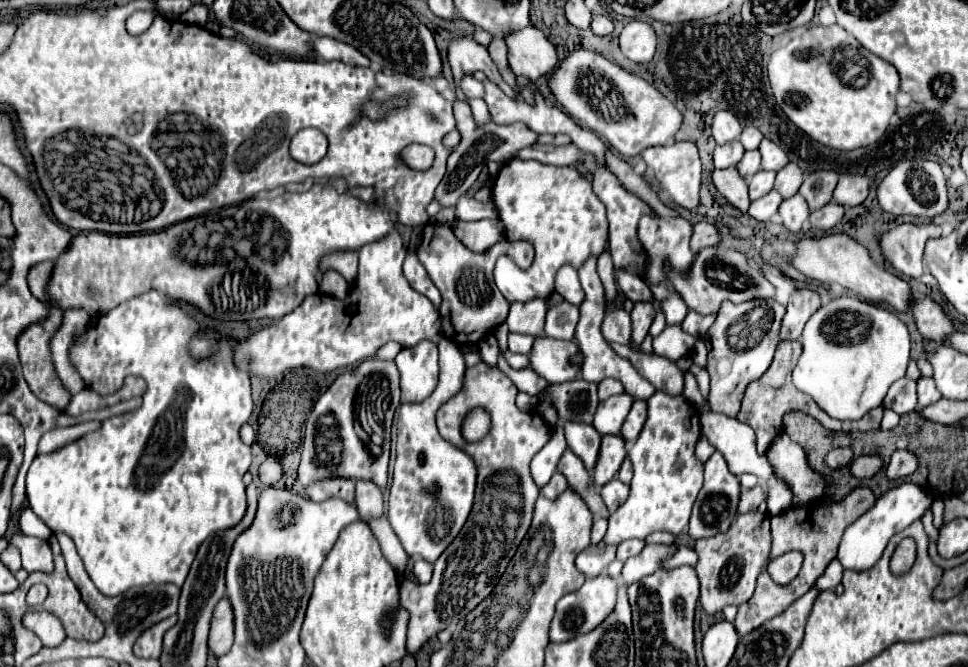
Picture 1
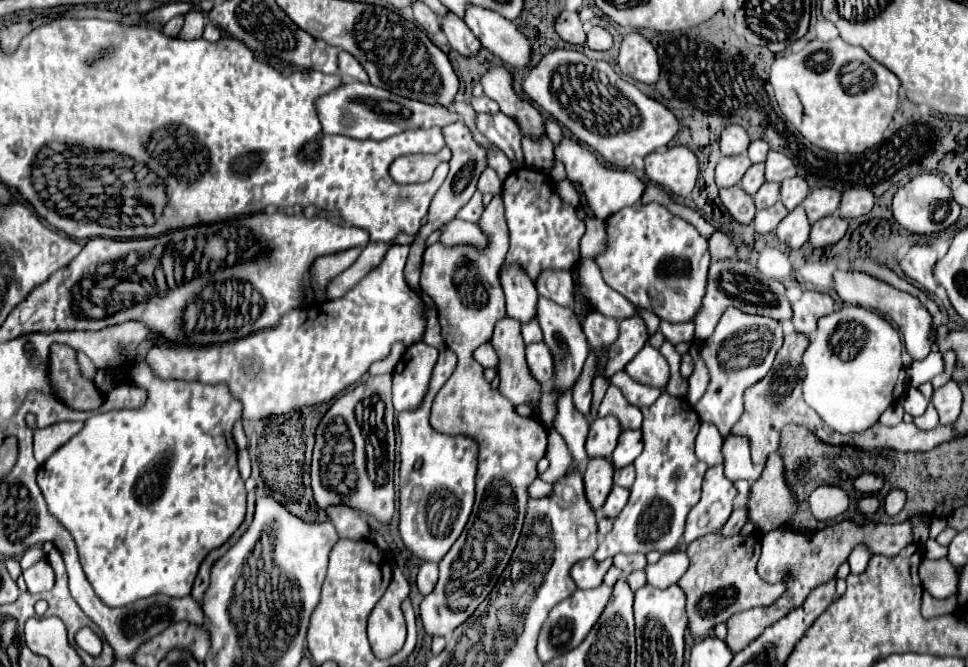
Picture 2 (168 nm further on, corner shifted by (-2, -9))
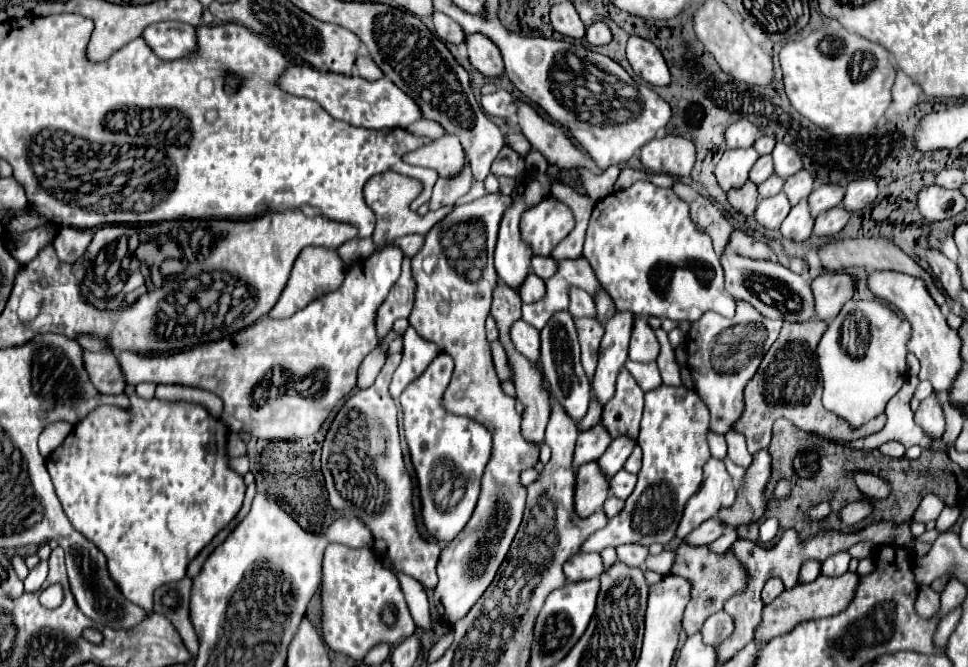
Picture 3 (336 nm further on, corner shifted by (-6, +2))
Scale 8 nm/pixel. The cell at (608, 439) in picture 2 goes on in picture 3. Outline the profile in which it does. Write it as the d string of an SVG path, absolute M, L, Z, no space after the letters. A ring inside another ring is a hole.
M595 425L589 431L579 433L575 455L573 455L573 469L577 471L581 465L597 461L605 453L609 443L611 443L611 437L609 433L605 433L603 425Z

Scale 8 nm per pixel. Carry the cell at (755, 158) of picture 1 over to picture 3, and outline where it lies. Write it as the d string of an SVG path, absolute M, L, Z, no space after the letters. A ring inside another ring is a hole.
M763 155L753 167L751 167L751 173L749 173L749 179L755 183L755 185L761 185L767 177L773 175L773 161L771 161L771 155Z

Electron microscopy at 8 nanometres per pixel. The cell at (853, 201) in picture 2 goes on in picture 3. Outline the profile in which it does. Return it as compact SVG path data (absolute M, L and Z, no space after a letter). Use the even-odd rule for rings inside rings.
M861 179L861 181L853 181L847 185L847 193L843 199L843 207L853 213L853 211L861 211L867 205L871 205L877 197L877 183L873 179Z

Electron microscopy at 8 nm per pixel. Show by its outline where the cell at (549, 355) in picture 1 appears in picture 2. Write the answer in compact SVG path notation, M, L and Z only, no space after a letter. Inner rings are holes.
M545 342L527 346L527 366L529 366L533 378L541 386L547 386L547 384L553 382L553 378L555 378L555 360L553 360L553 354L551 354L551 350Z

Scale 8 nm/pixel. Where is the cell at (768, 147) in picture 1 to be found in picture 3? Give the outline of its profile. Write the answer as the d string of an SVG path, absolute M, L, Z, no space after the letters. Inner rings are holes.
M777 143L771 155L775 161L775 173L783 179L787 179L791 173L797 173L803 169L803 163L801 163L801 157L797 155L797 151L785 143Z

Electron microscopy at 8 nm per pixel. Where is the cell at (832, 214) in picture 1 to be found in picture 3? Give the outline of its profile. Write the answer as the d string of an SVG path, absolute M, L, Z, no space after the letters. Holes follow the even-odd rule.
M839 205L837 209L829 209L825 213L821 213L821 217L815 219L815 229L813 233L819 237L829 237L829 235L837 235L845 223L849 219L849 213Z

